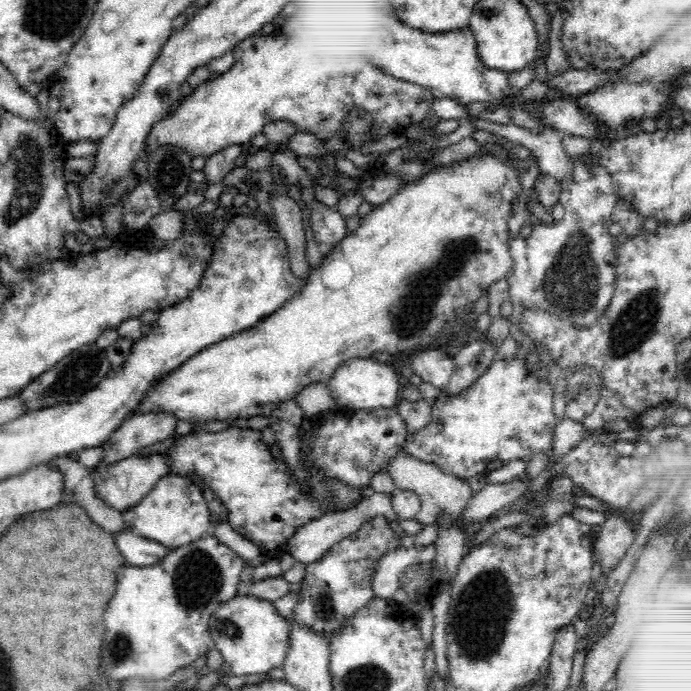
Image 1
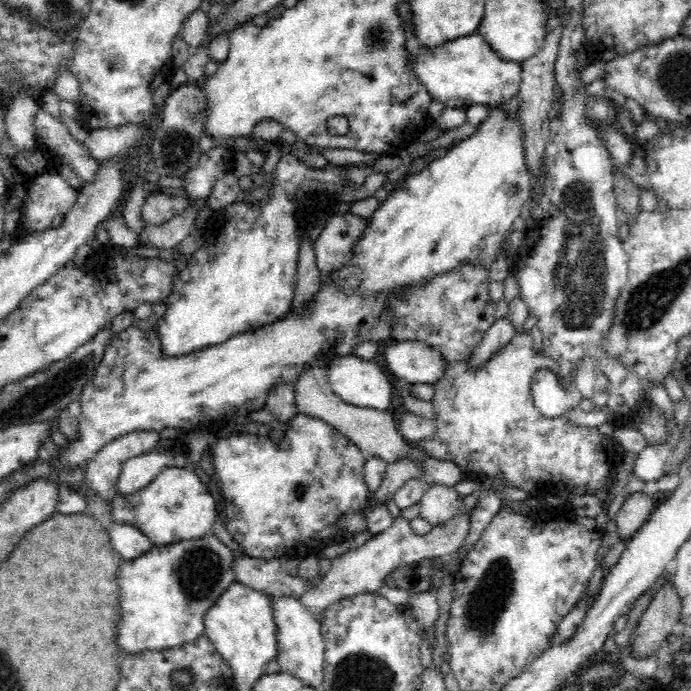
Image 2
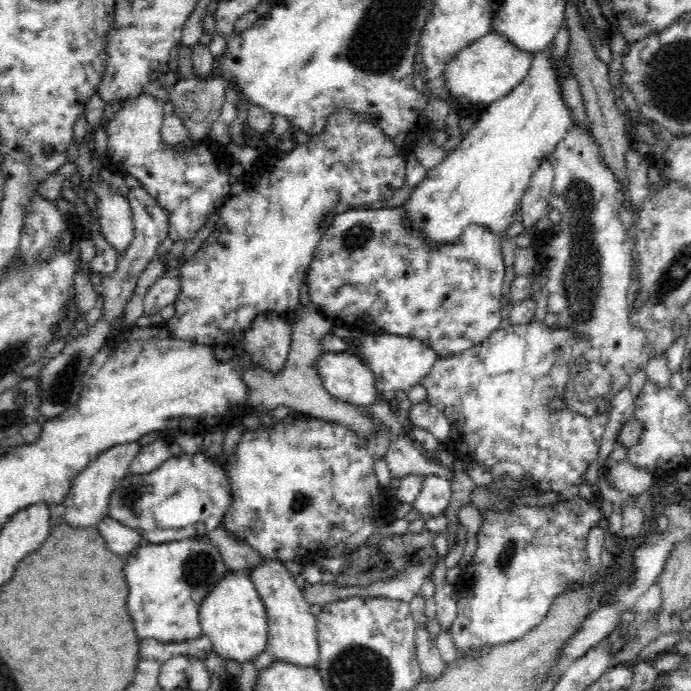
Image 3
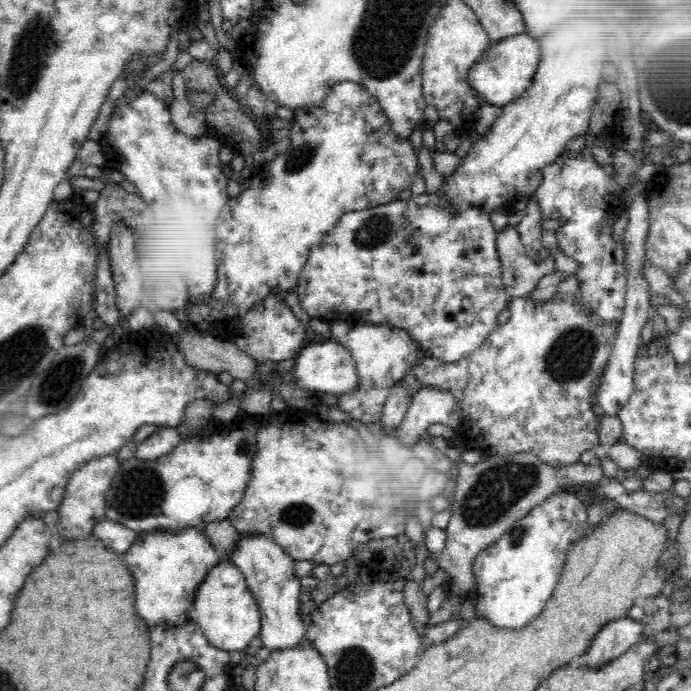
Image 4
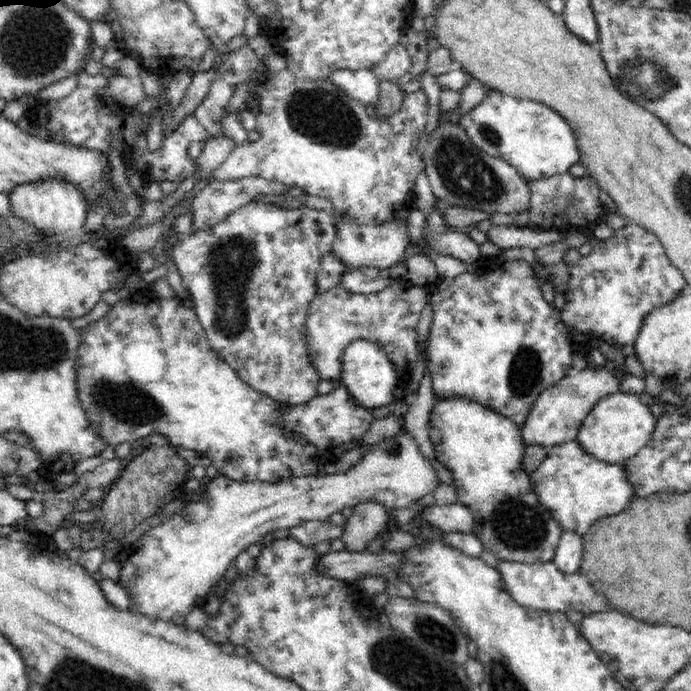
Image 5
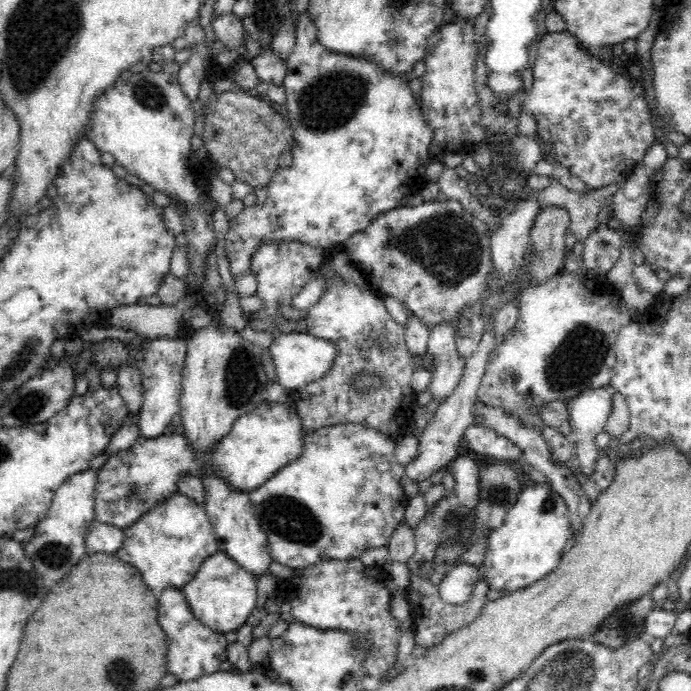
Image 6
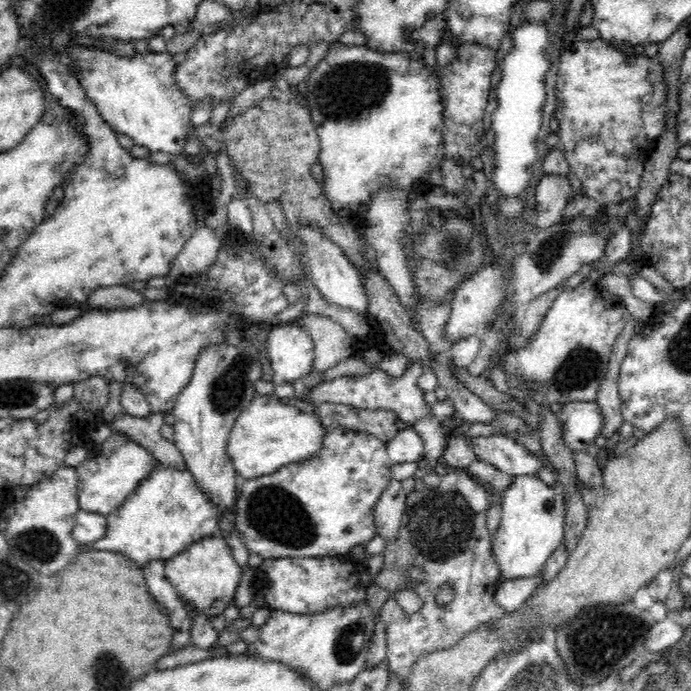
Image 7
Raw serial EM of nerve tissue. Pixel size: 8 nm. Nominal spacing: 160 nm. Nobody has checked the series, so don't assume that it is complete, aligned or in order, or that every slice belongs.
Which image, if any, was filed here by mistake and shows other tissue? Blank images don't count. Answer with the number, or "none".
none

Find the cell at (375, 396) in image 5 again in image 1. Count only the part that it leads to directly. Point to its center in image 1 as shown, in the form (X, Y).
(359, 384)

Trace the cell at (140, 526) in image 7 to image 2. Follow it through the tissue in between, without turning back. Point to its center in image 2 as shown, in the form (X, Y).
(164, 596)

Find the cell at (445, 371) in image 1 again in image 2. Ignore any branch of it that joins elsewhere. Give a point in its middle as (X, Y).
(414, 362)

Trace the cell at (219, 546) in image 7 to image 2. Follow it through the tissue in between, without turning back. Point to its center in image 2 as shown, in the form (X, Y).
(241, 626)

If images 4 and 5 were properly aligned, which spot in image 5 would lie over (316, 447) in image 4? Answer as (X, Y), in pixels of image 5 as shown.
(450, 359)

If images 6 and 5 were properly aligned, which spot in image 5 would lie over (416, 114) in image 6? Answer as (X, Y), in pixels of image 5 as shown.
(106, 311)

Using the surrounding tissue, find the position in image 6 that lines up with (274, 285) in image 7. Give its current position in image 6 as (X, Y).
(271, 289)

